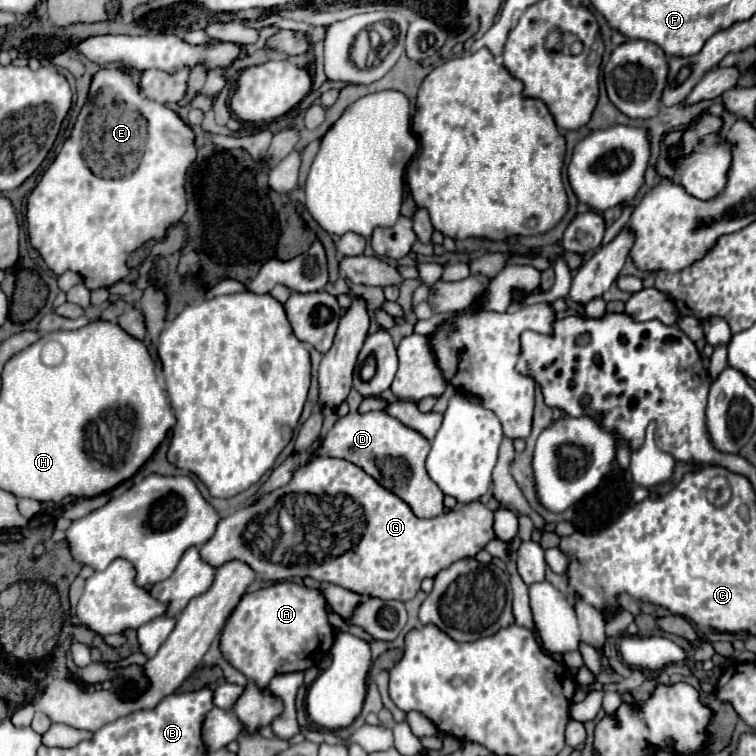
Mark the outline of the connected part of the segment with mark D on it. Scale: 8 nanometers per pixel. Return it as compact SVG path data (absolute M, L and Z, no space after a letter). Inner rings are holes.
M355 410L339 418L335 426L327 432L327 436L321 438L319 444L305 454L305 458L309 462L317 456L331 456L353 462L369 476L373 476L385 490L393 492L403 502L407 502L417 518L435 518L441 514L441 510L445 510L445 506L443 506L443 492L437 488L437 484L433 484L433 480L425 470L427 454L429 454L429 440L425 440L417 430L405 426L395 416L383 410L367 414Z

